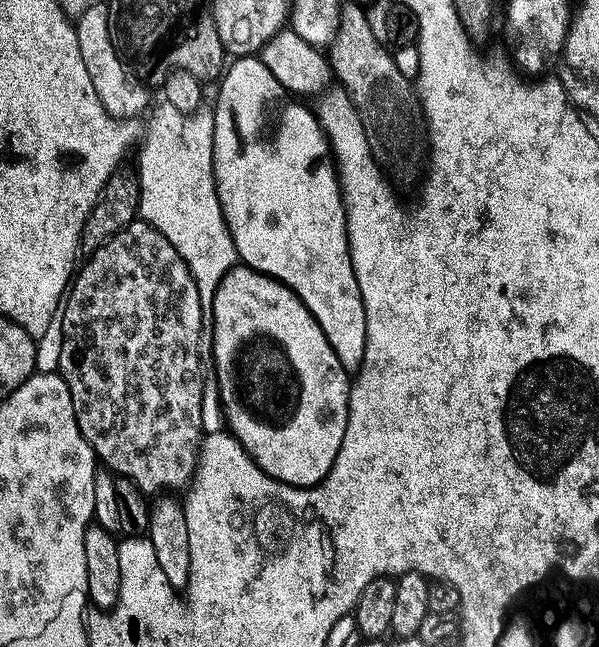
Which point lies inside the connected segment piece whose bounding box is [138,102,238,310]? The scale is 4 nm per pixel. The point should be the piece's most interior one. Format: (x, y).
(178, 196)

